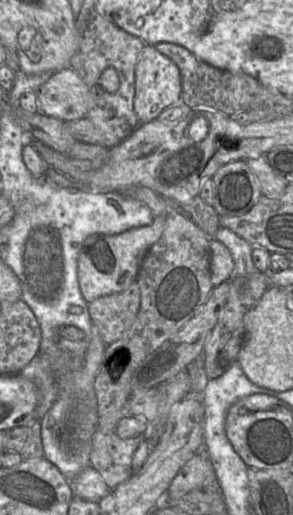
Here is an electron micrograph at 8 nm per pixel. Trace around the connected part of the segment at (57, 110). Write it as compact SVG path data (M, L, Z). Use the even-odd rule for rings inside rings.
M71 67L54 72L37 91L40 113L64 122L87 115L93 105L93 94Z

